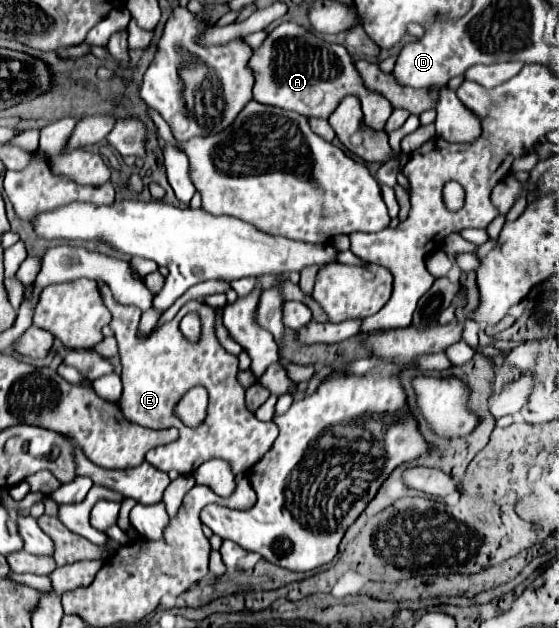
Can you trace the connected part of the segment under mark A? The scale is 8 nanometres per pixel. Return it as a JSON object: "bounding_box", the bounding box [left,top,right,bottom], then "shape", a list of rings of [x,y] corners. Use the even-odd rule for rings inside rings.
{"bounding_box":[247,22,393,130],"shape":[[[283,22],[273,28],[267,34],[265,42],[257,50],[253,50],[253,56],[247,66],[255,76],[253,100],[261,104],[295,110],[307,118],[329,118],[341,98],[355,94],[361,100],[365,124],[373,130],[383,130],[387,118],[393,112],[391,104],[383,96],[363,86],[349,52],[341,44],[317,38],[313,32],[293,22]]]}

